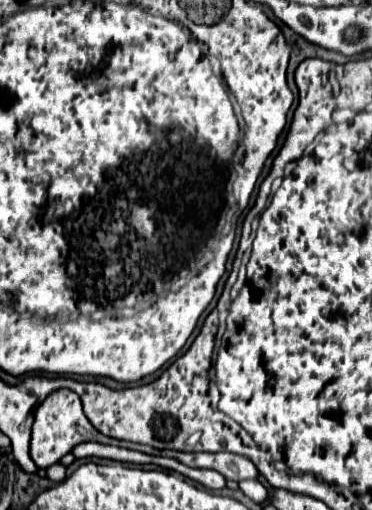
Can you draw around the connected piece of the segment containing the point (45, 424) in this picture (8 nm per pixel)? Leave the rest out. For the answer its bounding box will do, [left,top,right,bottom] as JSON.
[30,389,134,469]

